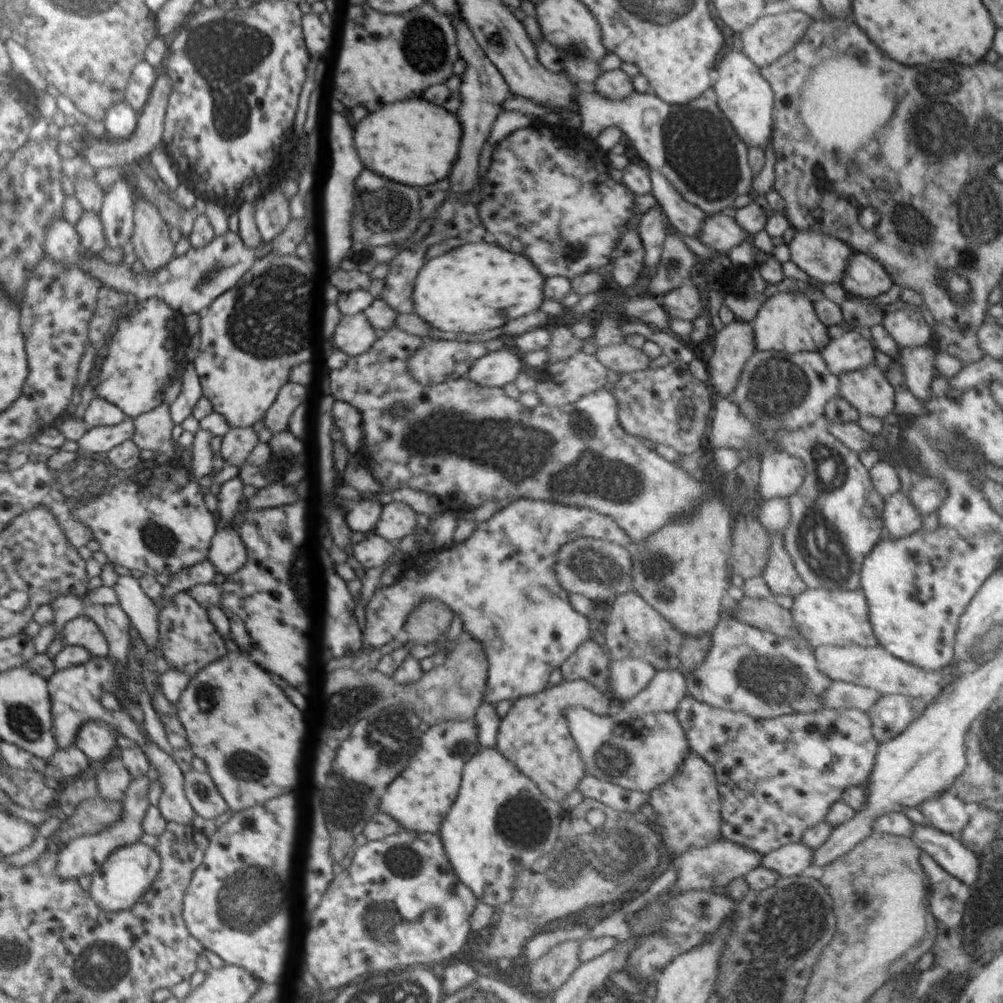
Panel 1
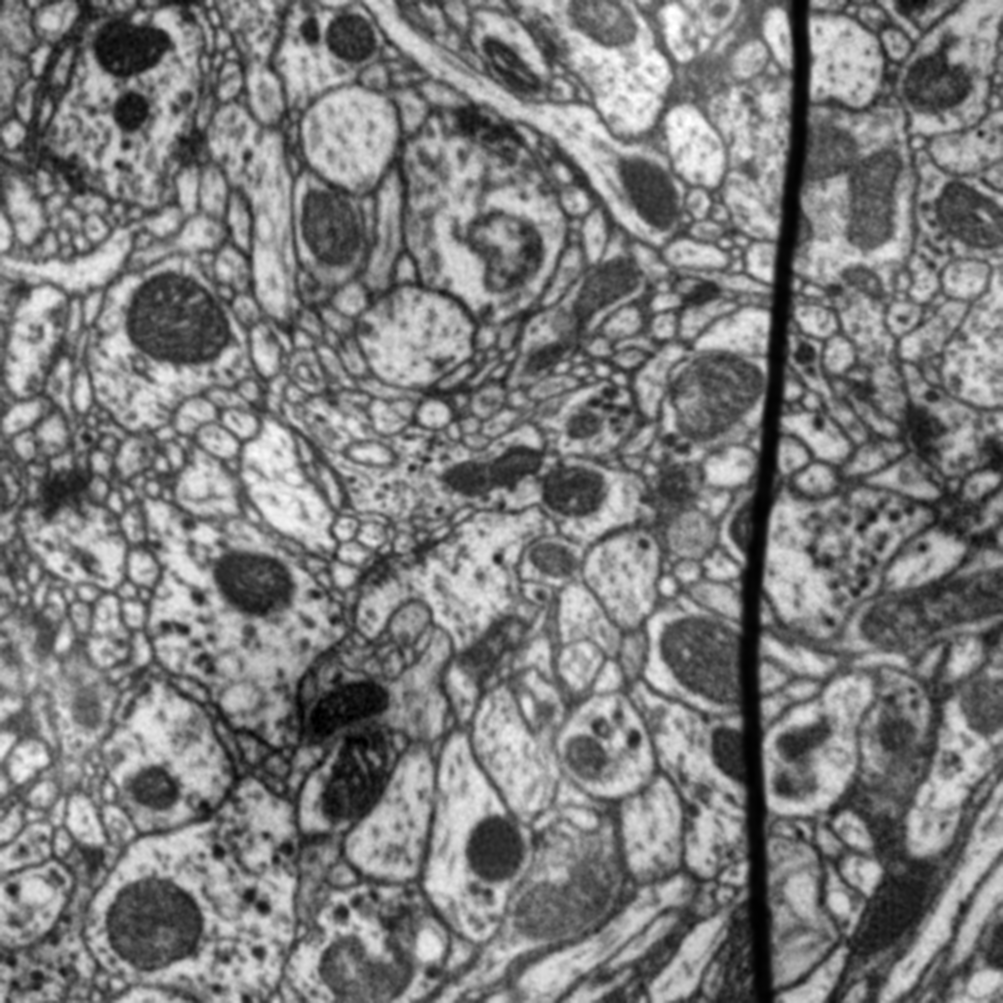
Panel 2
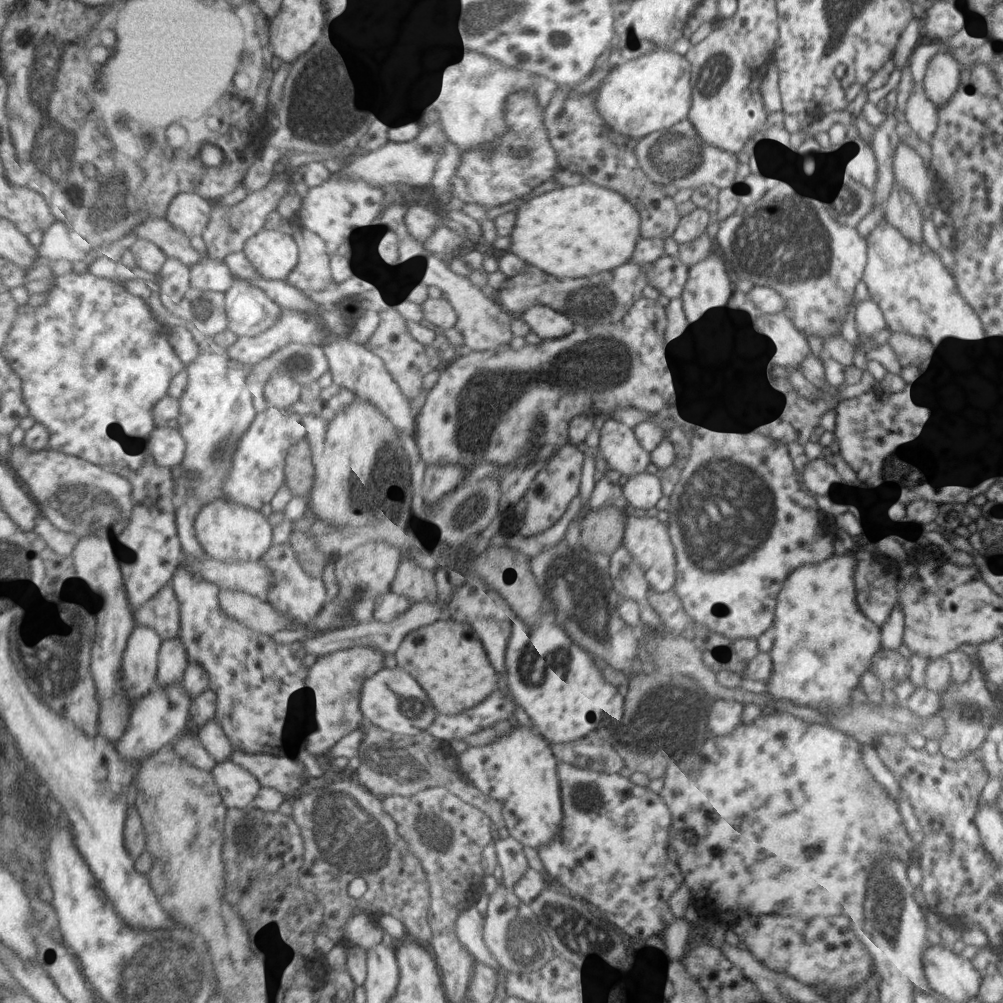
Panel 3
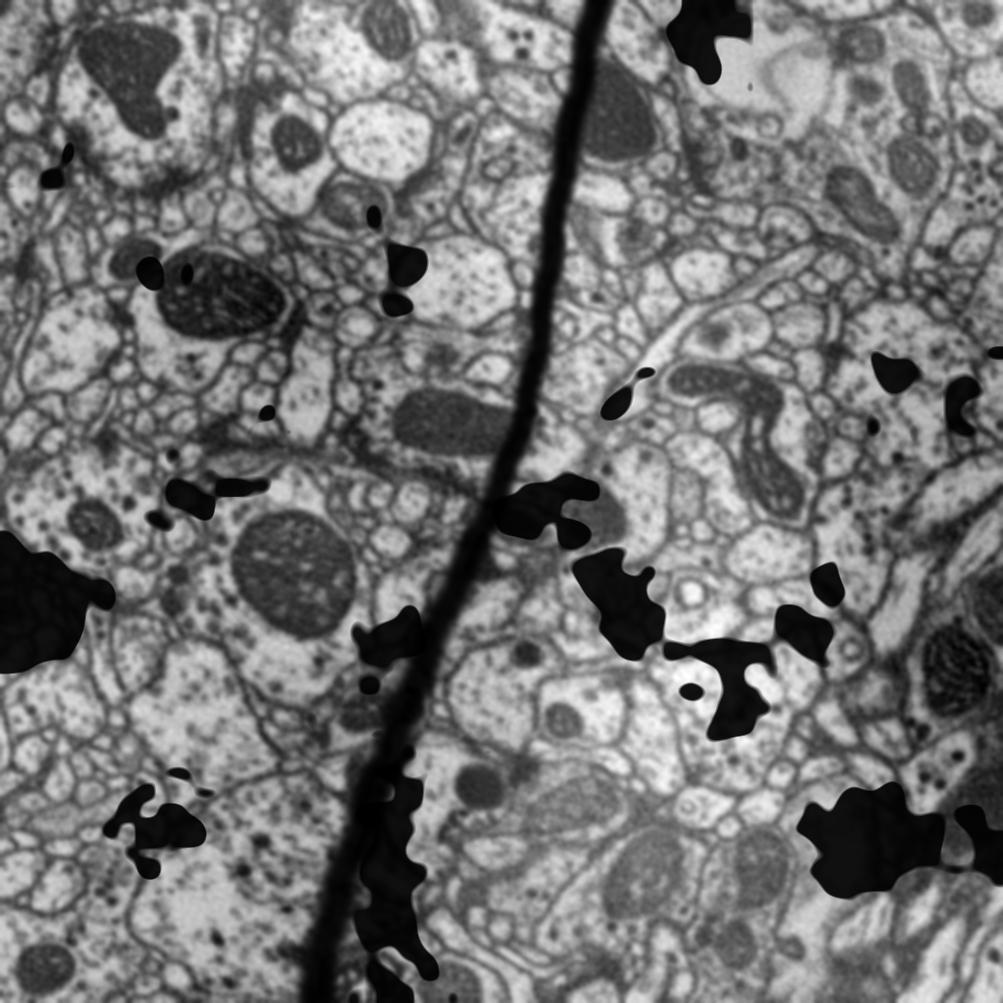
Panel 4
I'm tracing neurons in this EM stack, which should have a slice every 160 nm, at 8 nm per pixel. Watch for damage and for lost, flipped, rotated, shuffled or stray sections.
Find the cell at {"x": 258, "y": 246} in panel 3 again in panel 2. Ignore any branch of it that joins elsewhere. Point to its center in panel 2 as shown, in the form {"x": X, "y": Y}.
{"x": 753, "y": 331}

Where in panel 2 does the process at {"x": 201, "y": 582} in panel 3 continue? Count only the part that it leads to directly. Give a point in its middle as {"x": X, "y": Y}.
{"x": 734, "y": 780}

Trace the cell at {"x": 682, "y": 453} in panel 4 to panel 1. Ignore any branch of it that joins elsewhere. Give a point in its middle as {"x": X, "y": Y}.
{"x": 781, "y": 575}

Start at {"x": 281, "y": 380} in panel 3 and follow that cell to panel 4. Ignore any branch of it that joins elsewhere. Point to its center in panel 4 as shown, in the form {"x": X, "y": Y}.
{"x": 718, "y": 417}

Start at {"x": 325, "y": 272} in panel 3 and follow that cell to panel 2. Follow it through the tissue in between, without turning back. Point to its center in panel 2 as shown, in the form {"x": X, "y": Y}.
{"x": 650, "y": 378}

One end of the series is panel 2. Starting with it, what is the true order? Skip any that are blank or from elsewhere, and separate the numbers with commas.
2, 1, 4, 3

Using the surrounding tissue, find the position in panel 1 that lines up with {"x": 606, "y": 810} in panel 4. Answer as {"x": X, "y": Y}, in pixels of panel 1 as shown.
{"x": 633, "y": 851}

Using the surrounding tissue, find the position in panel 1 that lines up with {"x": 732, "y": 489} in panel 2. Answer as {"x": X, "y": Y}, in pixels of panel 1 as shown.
{"x": 795, "y": 511}

